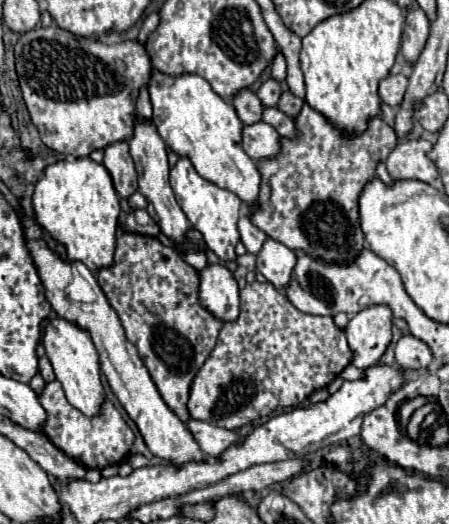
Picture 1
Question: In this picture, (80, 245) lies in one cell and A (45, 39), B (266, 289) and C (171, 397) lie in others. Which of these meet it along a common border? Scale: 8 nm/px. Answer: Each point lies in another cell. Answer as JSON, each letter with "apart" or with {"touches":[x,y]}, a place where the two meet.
{"A":{"touches":[77,157]},"B":"apart","C":{"touches":[112,255]}}

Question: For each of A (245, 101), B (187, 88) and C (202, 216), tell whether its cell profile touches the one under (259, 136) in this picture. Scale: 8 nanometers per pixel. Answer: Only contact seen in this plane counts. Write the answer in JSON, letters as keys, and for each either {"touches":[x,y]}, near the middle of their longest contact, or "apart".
{"A":{"touches":[253,122]},"B":{"touches":[243,148]},"C":"apart"}

